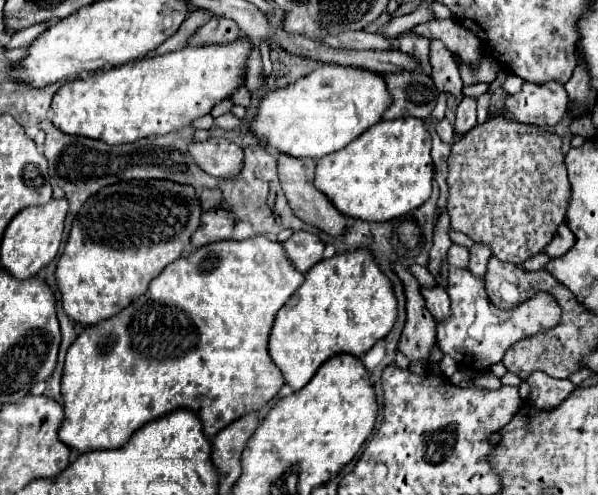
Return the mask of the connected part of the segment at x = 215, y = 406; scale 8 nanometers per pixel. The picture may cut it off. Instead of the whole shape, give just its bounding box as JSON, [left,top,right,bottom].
[59,235,305,453]

